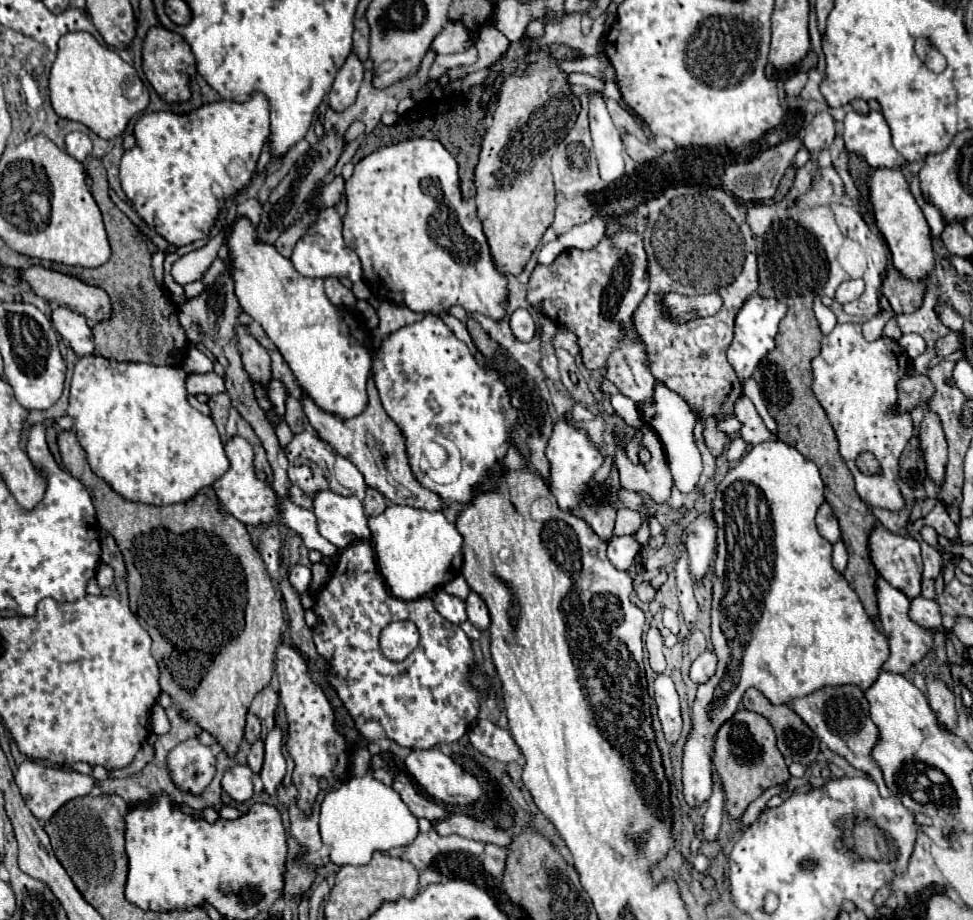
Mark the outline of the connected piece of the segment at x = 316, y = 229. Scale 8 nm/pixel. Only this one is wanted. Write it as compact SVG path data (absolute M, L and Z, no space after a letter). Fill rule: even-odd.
M345 199L337 207L321 211L315 225L307 231L305 237L301 237L297 241L293 255L291 255L291 261L299 273L303 273L305 277L321 277L321 279L325 279L325 277L349 277L353 283L363 279L363 269L361 269L361 261L359 261L357 253L347 249L347 245L343 243L343 235L341 235L343 215L345 215Z

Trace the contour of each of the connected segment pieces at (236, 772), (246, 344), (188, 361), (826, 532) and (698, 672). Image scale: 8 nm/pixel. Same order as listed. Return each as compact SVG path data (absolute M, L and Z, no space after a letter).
M233 765L223 773L221 785L235 801L247 801L253 795L253 773L247 765Z
M239 327L237 337L239 337L239 353L249 379L255 385L261 385L263 389L267 389L271 381L271 357L267 349L261 347L245 327Z
M191 347L187 351L187 357L181 367L187 373L213 373L213 361L207 355L203 355L201 351L197 351L195 347Z
M823 503L817 511L817 529L829 543L835 543L841 539L839 537L839 523L837 523L837 519L827 503Z
M705 651L693 661L689 675L695 683L707 683L715 675L715 669L717 669L717 655L713 651Z

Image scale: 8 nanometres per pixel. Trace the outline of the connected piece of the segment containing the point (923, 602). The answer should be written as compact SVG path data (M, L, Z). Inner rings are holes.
M915 597L911 599L911 607L909 607L909 619L925 629L935 629L941 625L941 613L939 613L939 605L937 601L929 601L923 597Z

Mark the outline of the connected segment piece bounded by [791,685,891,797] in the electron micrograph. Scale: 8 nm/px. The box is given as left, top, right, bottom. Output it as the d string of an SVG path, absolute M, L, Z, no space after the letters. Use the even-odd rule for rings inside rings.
M839 685L839 687L823 687L807 697L791 701L791 709L805 721L805 725L811 727L811 731L837 755L845 757L855 769L867 773L879 787L881 797L889 797L889 789L883 783L883 775L879 773L879 767L875 761L871 761L871 747L875 745L879 731L875 729L873 721L867 713L867 699L863 697L863 691L855 685ZM857 701L857 711L855 711Z

